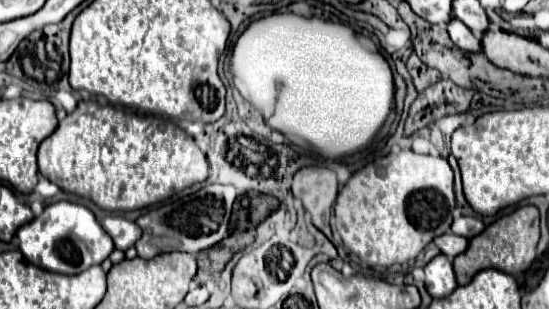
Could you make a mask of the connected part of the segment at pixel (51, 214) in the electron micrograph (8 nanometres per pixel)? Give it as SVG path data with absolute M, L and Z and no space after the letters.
M58 201L48 205L42 211L42 215L20 227L16 237L20 251L30 263L48 269L52 273L64 273L64 275L76 275L92 265L100 265L114 249L112 239L100 227L94 213L88 207L70 201Z

